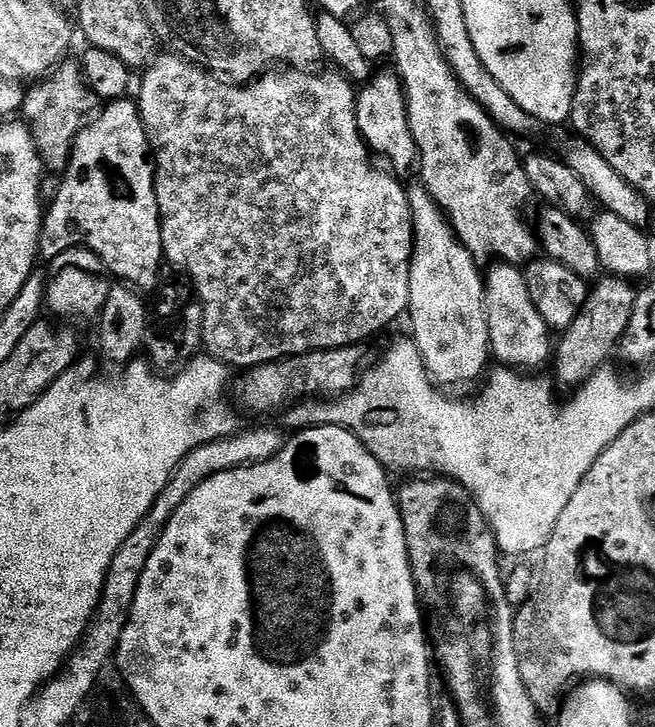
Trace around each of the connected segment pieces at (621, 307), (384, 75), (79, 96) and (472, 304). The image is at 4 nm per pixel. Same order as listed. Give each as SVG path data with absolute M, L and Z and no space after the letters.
M608 274L589 287L588 300L578 318L574 318L574 322L563 329L561 336L564 337L558 340L554 348L554 380L559 387L561 384L567 390L575 390L609 363L608 355L617 351L620 340L630 326L630 314L634 314L637 289L628 284L631 283L627 279Z
M394 70L379 72L377 71L357 91L356 117L358 118L358 130L362 134L364 143L368 145L369 149L379 159L381 156L382 159L389 160L397 168L395 171L400 173L406 171L411 164L413 167L418 160L414 134L410 134L408 99L404 93L404 83L400 81L400 75Z
M71 58L65 59L51 75L33 83L25 91L22 116L32 131L38 154L49 173L60 174L67 168L68 160L72 157L72 143L89 124L97 108L98 98L84 83L81 65L77 61L75 64Z
M423 186L415 187L408 188L414 234L406 313L407 319L412 319L410 336L416 341L425 370L437 385L472 384L480 375L480 379L485 375L492 346L484 305L482 268L470 250L462 246L438 202L434 202Z

